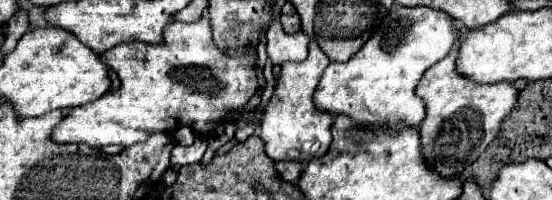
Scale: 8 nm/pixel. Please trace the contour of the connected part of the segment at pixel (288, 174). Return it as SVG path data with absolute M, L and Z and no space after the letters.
M276 162L276 170L278 170L278 174L280 174L284 180L294 182L294 184L300 180L302 168L304 168L302 162Z

